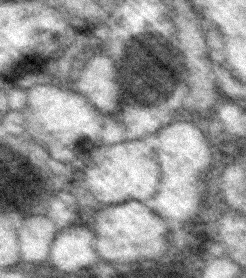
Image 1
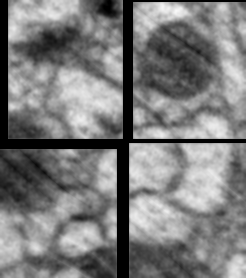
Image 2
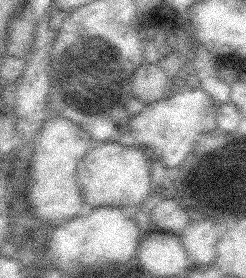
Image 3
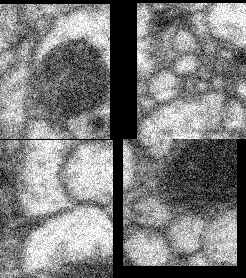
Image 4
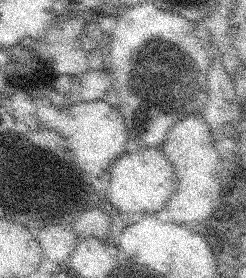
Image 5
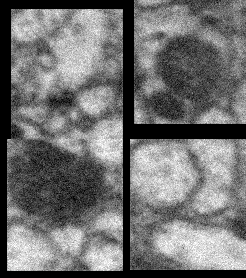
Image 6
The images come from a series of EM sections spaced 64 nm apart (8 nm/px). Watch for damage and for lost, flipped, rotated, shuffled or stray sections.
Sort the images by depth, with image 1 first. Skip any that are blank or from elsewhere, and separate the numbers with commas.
1, 2, 3, 4, 5, 6

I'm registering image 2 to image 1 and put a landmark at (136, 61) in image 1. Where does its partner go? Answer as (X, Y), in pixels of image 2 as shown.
(161, 49)

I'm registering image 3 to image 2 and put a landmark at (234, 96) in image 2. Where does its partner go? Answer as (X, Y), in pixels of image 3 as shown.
(39, 104)

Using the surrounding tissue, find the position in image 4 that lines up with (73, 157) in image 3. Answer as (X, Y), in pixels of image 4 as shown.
(63, 154)

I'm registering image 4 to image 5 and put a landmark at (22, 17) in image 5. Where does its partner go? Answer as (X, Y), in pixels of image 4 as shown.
(234, 20)

